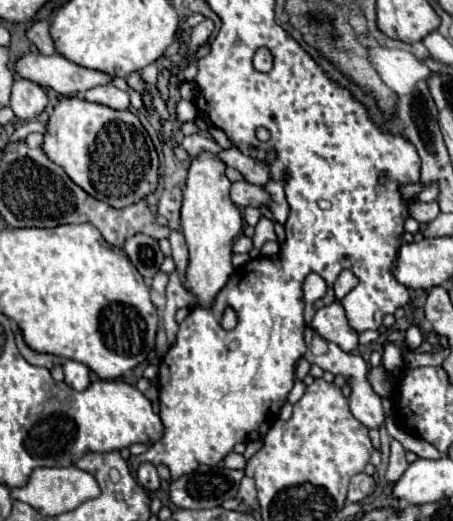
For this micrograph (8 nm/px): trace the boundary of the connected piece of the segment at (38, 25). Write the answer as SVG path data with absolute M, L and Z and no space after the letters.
M35 21L29 29L27 29L27 39L39 49L39 53L43 55L53 55L55 53L55 45L49 37L49 21Z

